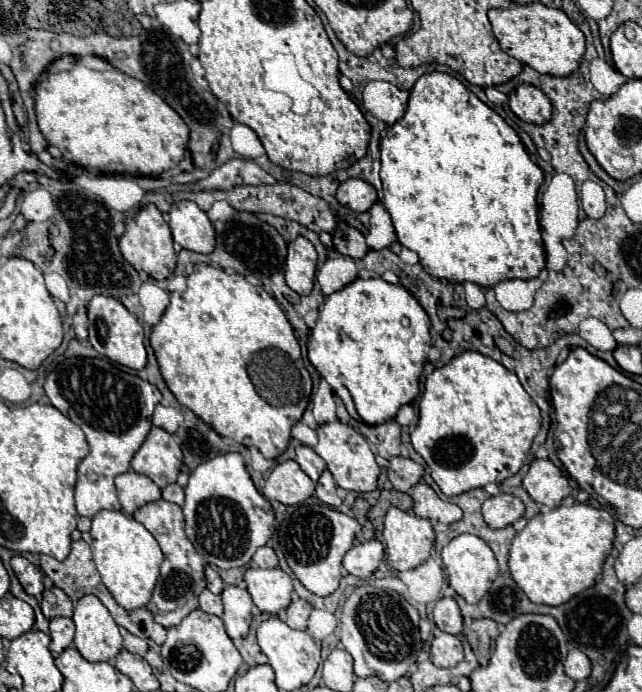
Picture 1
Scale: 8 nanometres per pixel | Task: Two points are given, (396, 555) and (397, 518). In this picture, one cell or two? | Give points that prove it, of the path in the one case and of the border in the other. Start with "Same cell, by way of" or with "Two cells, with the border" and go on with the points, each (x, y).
Same cell, by way of (394, 536)

